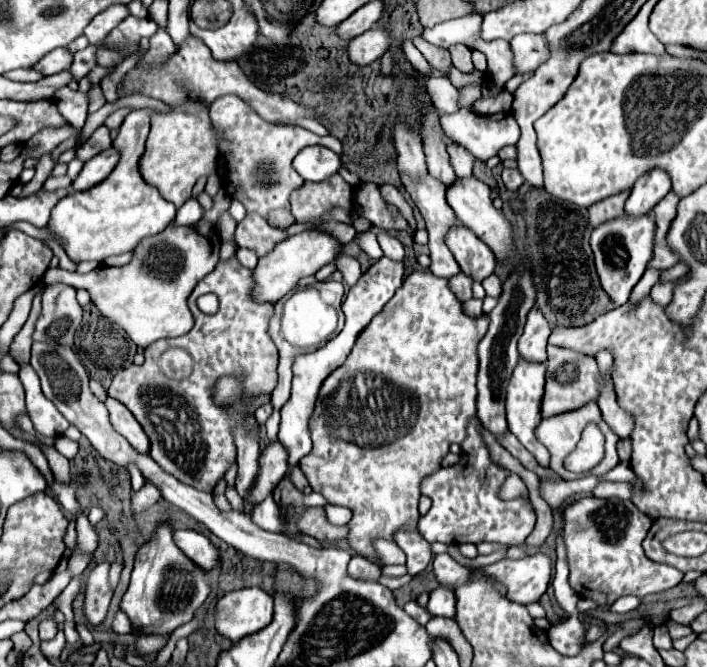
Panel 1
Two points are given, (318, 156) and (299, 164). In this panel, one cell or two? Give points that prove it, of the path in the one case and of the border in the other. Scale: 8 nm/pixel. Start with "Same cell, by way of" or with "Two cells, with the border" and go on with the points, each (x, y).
Same cell, by way of (308, 161)

